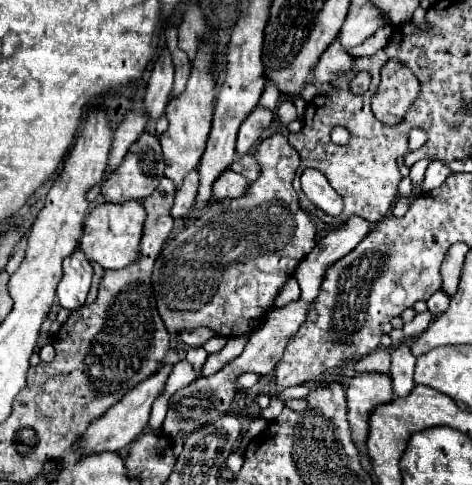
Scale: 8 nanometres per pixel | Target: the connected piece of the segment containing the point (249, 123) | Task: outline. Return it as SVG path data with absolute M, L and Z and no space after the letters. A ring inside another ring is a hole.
M256 107L256 109L244 119L244 123L240 125L238 143L236 143L236 153L238 153L238 157L246 155L246 153L256 145L256 141L268 131L272 119L274 119L272 111L270 111L270 109L264 109L264 107Z

